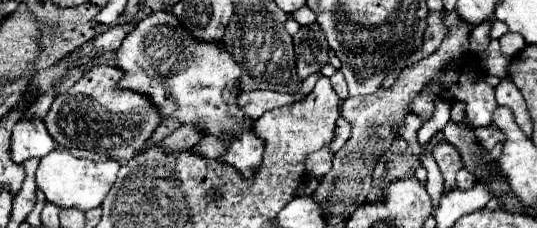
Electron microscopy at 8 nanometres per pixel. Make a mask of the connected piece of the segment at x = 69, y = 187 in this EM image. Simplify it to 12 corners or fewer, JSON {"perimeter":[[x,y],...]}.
{"perimeter":[[52,150],[36,184],[58,208],[102,204],[120,164]]}

